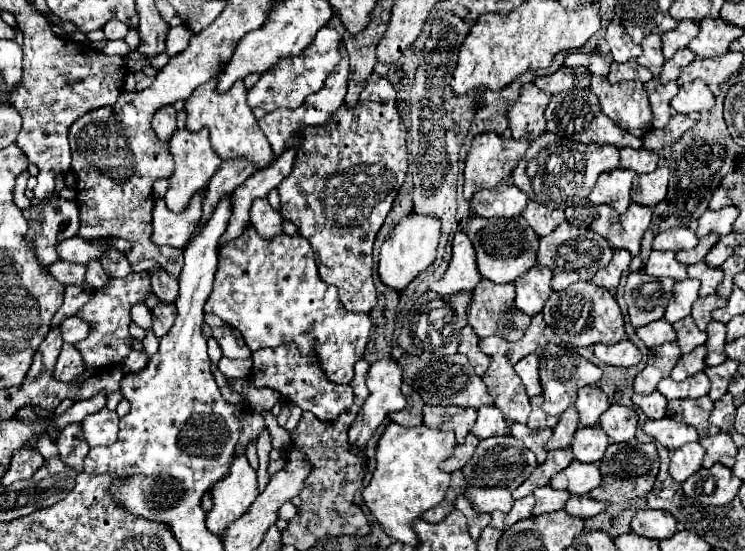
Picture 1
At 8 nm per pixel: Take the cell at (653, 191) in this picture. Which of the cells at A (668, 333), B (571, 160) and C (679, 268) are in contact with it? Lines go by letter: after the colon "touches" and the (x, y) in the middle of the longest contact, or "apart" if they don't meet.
A: apart
B: apart
C: apart

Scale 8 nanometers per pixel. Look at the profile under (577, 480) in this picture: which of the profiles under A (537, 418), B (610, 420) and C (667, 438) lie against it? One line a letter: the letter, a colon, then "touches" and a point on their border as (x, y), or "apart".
A: apart
B: apart
C: apart

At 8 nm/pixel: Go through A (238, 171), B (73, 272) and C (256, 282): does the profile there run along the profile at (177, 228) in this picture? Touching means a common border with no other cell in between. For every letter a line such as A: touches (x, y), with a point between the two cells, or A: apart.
A: touches (200, 213)
B: apart
C: apart

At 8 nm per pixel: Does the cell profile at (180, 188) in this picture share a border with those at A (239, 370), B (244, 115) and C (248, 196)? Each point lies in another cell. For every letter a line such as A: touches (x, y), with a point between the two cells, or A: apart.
A: apart
B: touches (209, 140)
C: apart

